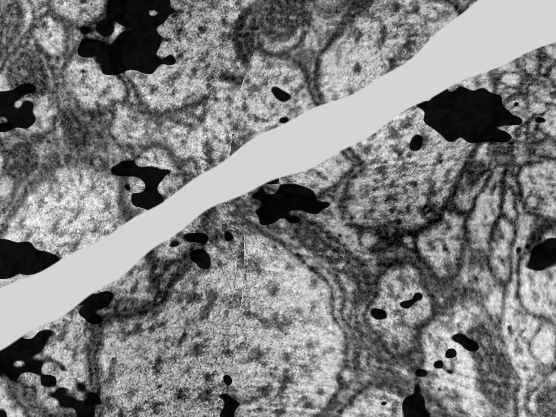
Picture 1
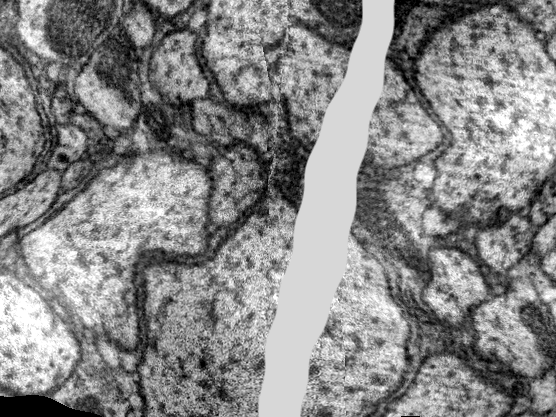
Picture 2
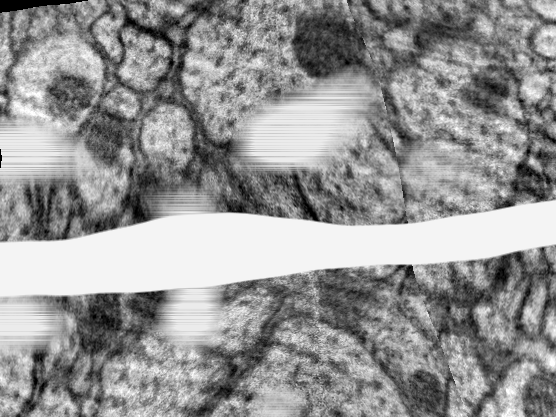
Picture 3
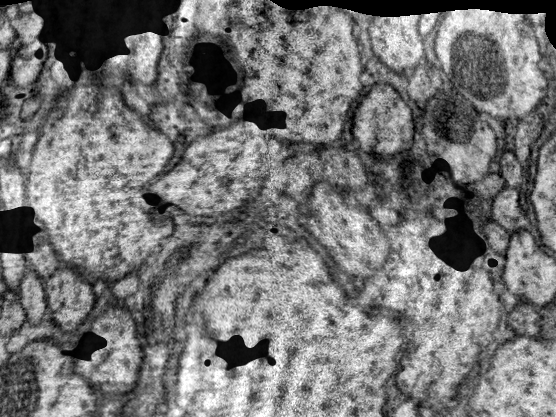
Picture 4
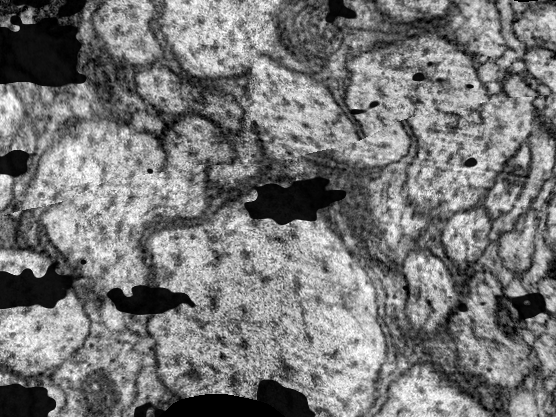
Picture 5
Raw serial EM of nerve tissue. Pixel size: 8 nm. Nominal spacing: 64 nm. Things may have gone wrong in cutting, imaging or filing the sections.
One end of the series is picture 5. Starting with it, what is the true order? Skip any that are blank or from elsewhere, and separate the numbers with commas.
5, 2, 1, 4, 3

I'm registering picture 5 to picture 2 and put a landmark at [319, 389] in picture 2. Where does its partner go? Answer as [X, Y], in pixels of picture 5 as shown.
[280, 350]

